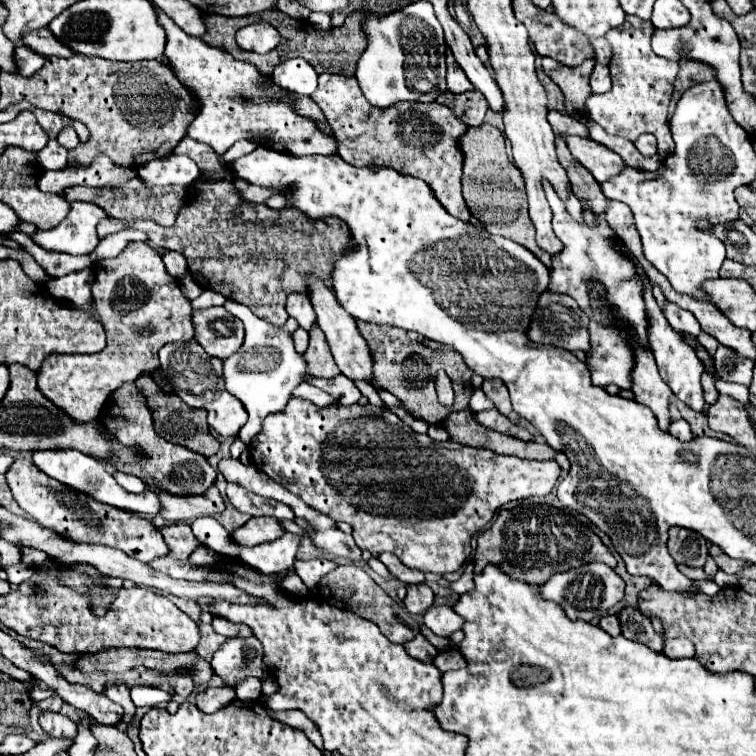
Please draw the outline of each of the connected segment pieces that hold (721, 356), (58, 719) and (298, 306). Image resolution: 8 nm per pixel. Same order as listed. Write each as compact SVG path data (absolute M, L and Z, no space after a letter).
M718 344L718 350L714 354L714 368L722 380L750 386L754 360L744 358L742 354L736 354L736 350L732 350L728 346Z
M44 712L40 716L40 726L52 736L52 738L74 738L78 734L76 722L70 718L56 714L56 712Z
M292 294L292 296L288 296L286 310L300 324L300 328L310 332L314 320L316 320L316 314L314 314L314 308L312 308L310 298L306 294Z

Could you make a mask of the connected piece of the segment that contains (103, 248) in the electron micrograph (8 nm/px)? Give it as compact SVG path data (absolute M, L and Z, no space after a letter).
M133 229L122 230L118 233L110 234L106 236L106 238L100 240L96 250L89 256L94 264L94 262L98 262L98 260L118 256L118 254L126 248L129 242L146 242L147 240L148 237L143 231Z

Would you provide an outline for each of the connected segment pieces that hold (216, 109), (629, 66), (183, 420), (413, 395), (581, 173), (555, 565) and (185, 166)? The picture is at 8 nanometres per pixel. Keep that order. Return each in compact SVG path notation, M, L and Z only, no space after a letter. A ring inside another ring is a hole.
M158 6L156 14L160 26L164 26L166 32L164 56L174 68L176 78L180 78L182 84L192 88L202 102L202 110L194 118L192 126L188 126L188 138L212 146L216 154L224 154L238 140L250 140L258 146L276 152L288 152L294 156L338 152L336 138L320 132L312 120L298 116L290 106L288 98L276 100L266 96L268 94L268 88L264 84L266 78L256 70L256 66L238 62L228 52L212 48L200 38L186 34ZM240 94L244 94L244 98L240 98Z
M626 16L622 26L612 28L606 34L606 40L612 44L614 52L610 60L612 90L606 94L592 94L586 102L586 112L608 134L628 138L630 142L634 142L644 132L654 134L658 140L660 158L666 158L674 150L666 116L668 116L668 102L672 96L672 84L678 74L678 62L652 54L650 48L652 30L654 26L650 22Z
M142 374L138 380L136 380L136 386L140 388L140 392L148 398L148 406L152 410L152 416L154 416L154 428L160 436L164 436L168 442L172 444L180 444L180 446L186 446L188 450L192 452L200 452L202 456L210 458L218 452L220 444L218 440L210 434L210 428L208 428L208 422L206 422L206 414L204 410L196 410L196 408L188 408L176 394L172 396L166 396L160 392L160 388L154 384L152 376L148 374Z
M356 322L360 334L368 342L372 350L374 370L372 370L372 386L388 390L400 400L400 408L406 410L410 416L424 420L426 424L438 424L442 418L448 416L448 410L438 402L434 390L434 376L442 368L452 380L452 388L456 394L454 410L468 408L468 400L472 396L472 370L468 370L464 358L456 354L456 348L432 342L428 338L420 338L420 334L412 334L400 328L390 326L372 326L370 322Z
M558 136L556 138L556 154L560 164L566 168L568 172L568 178L570 178L570 186L572 186L572 192L576 194L578 200L586 202L592 212L596 214L604 214L606 206L608 206L608 198L602 194L600 190L600 184L588 174L588 170L584 166L580 166L580 162L576 162L572 158L572 154L566 150L566 142Z
M552 490L548 496L526 498L510 502L498 512L494 524L478 536L474 552L474 572L480 574L488 562L496 564L512 578L524 580L532 586L542 586L552 574L566 572L590 562L604 562L616 568L616 558L592 532L586 518L576 510L568 510Z
M172 154L168 160L150 160L138 168L138 176L148 186L166 186L166 184L184 184L190 186L200 168L188 156Z

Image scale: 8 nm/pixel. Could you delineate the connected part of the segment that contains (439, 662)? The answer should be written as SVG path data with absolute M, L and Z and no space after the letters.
M450 648L446 652L440 652L434 656L432 664L440 670L440 672L448 672L448 670L460 670L466 666L466 660L462 658L462 654L458 652L458 648Z

